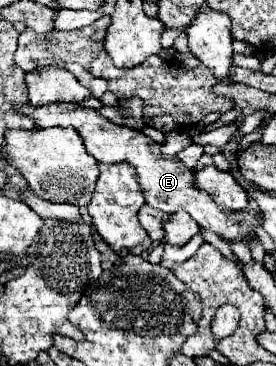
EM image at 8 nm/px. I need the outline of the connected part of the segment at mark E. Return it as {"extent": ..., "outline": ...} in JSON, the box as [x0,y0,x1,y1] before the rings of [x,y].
{"extent":[16,102,260,240],"outline":[[[52,102],[46,106],[34,108],[32,104],[26,106],[16,106],[16,110],[28,118],[34,120],[36,130],[44,130],[48,126],[62,126],[68,128],[72,126],[80,138],[84,140],[86,152],[94,156],[98,162],[130,162],[138,174],[140,180],[140,190],[146,198],[146,204],[152,208],[158,208],[166,214],[174,214],[176,210],[186,210],[198,224],[200,228],[212,230],[220,234],[224,240],[246,240],[248,234],[254,234],[254,228],[260,224],[260,212],[246,212],[246,210],[226,210],[218,206],[212,196],[200,188],[194,186],[192,182],[192,170],[188,170],[176,156],[168,158],[160,152],[160,144],[154,144],[148,136],[144,136],[140,130],[128,130],[124,126],[112,126],[106,118],[102,118],[96,110],[84,108],[74,102]]]}

